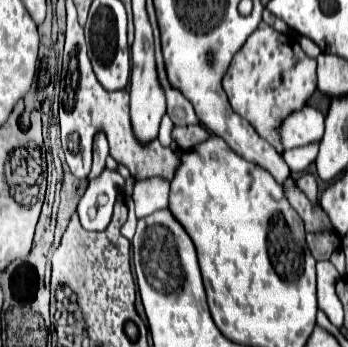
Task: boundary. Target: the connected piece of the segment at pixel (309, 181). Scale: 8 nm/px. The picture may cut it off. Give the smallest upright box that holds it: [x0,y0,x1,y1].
[298,173,318,200]

